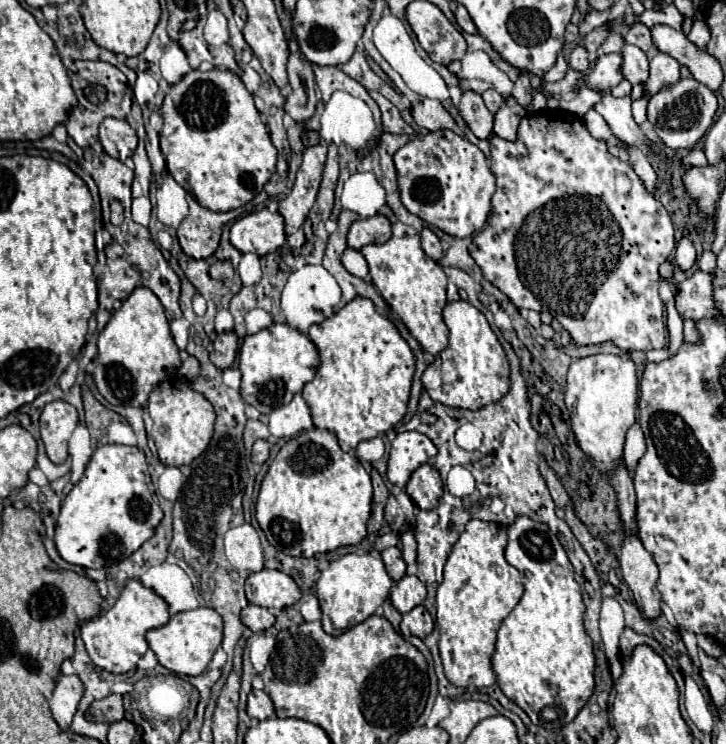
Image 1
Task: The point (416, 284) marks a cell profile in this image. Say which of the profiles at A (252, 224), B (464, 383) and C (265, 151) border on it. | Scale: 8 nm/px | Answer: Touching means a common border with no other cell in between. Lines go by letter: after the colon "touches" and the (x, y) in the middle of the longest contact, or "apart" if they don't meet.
A: apart
B: touches (446, 327)
C: apart

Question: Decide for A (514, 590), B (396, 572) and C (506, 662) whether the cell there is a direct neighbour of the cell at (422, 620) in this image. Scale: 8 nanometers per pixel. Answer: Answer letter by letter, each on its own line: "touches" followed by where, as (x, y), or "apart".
A: touches (433, 622)
B: apart
C: apart

